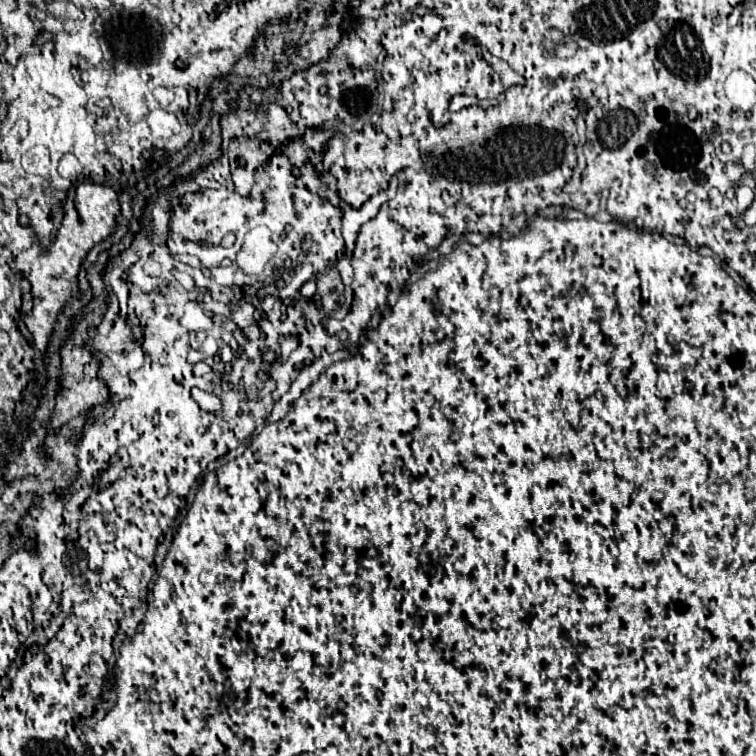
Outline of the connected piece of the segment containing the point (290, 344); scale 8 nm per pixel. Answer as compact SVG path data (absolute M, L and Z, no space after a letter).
M284 337L280 338L280 350L281 350L281 359L288 358L298 346L298 340L296 337Z

